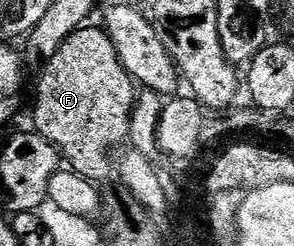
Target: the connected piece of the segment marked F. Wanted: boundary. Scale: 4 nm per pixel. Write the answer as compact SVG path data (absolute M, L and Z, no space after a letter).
M80 28L57 48L55 55L46 59L42 67L43 75L39 78L39 87L35 90L35 126L34 133L54 144L56 150L65 159L66 165L90 182L102 183L102 178L113 174L113 158L111 153L119 141L129 135L131 110L135 106L137 86L127 69L117 56L117 48L113 48L113 40L109 40L106 30L96 28L87 30Z

